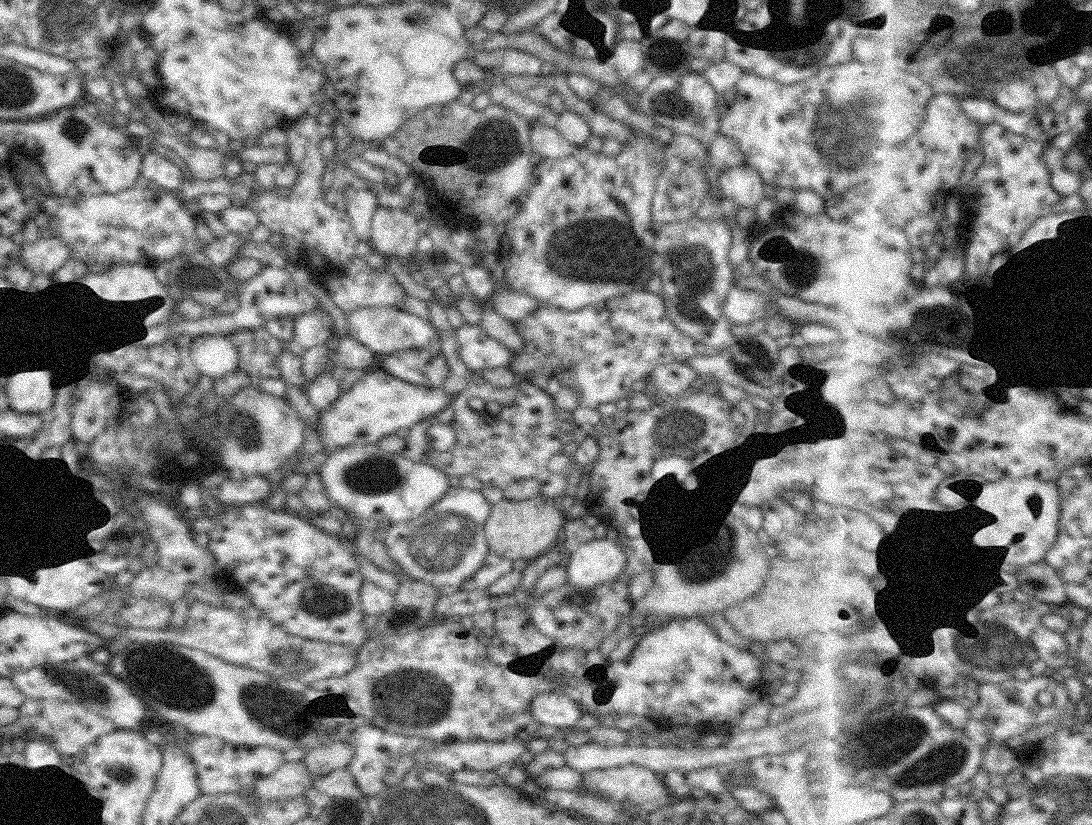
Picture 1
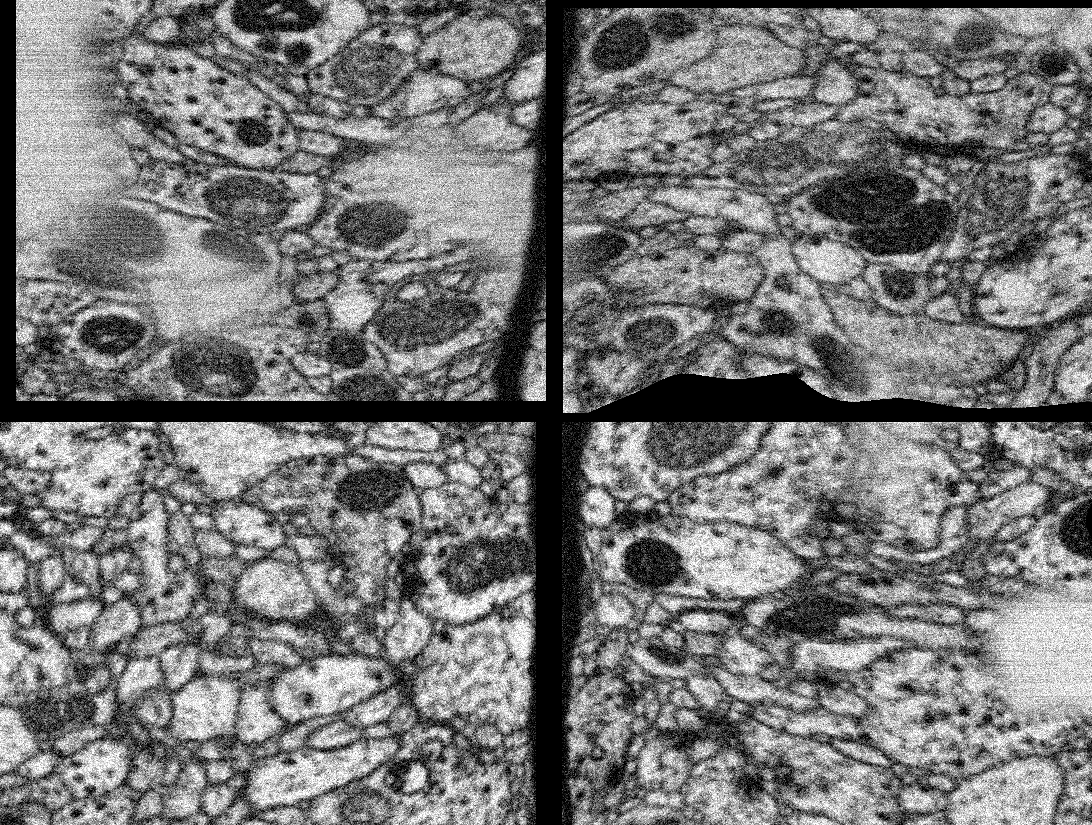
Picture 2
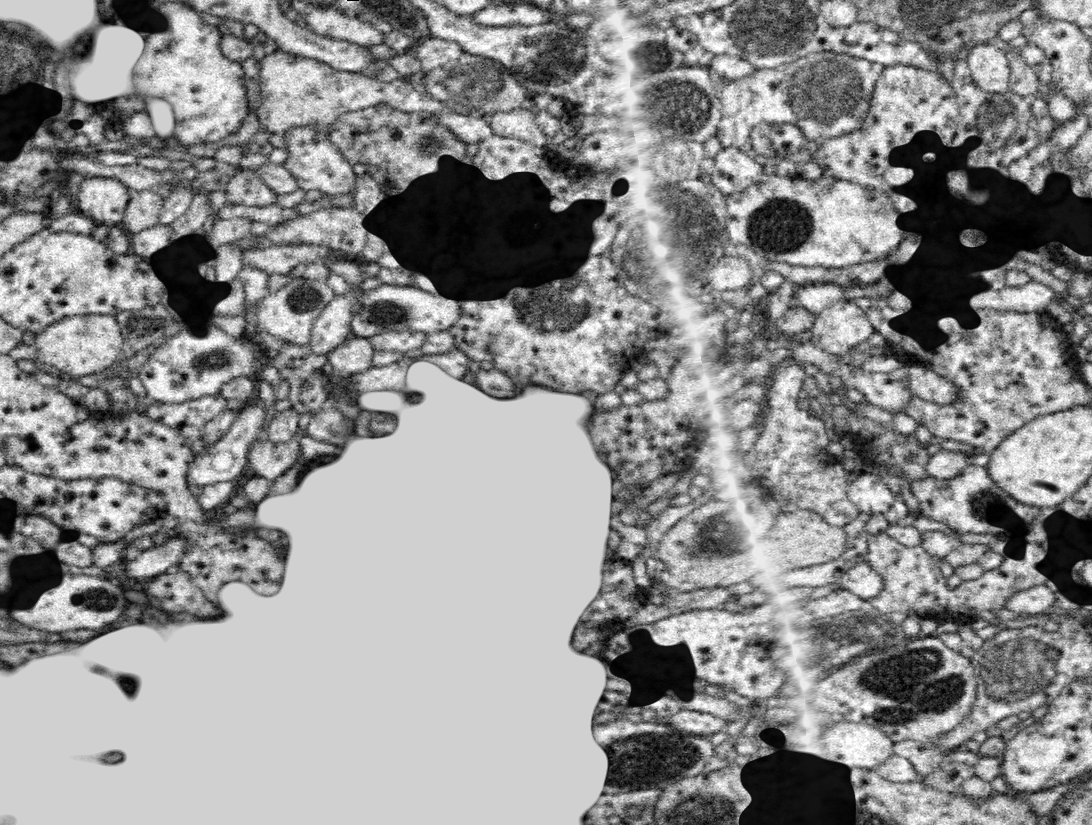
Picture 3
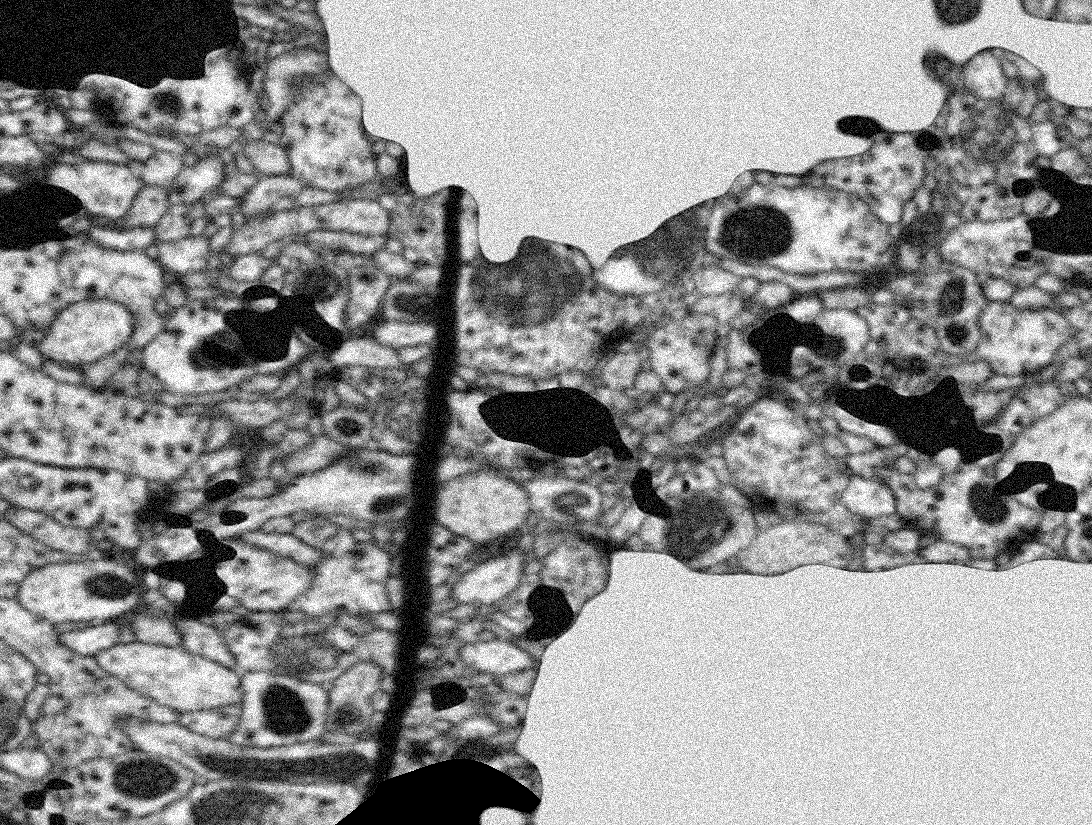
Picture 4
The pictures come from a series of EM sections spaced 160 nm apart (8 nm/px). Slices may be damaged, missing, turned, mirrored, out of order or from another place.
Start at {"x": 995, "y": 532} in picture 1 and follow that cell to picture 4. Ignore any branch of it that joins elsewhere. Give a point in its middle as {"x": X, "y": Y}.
{"x": 1058, "y": 457}

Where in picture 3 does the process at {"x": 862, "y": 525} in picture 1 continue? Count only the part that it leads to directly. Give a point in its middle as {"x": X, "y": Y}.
{"x": 871, "y": 494}

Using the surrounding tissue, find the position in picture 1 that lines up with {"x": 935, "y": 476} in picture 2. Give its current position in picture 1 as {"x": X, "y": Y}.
{"x": 1027, "y": 169}

